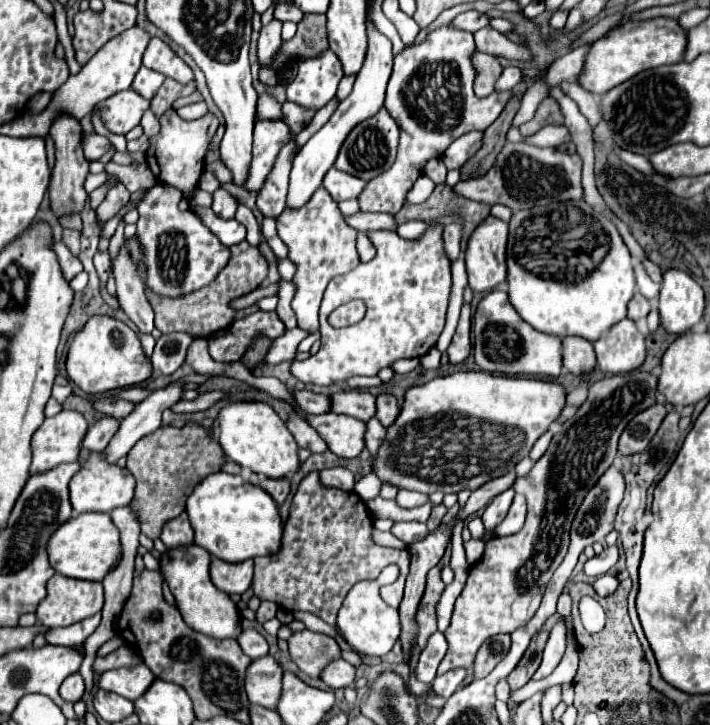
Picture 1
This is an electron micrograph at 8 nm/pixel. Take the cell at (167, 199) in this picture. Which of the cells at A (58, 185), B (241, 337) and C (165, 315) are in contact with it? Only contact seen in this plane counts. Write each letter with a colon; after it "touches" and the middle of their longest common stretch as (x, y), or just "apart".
A: apart
B: apart
C: touches (193, 290)

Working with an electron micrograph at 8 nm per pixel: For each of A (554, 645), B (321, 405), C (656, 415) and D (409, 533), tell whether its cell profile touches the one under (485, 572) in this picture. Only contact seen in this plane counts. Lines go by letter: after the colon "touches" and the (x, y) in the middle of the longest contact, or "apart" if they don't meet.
A: apart
B: apart
C: touches (628, 423)
D: apart

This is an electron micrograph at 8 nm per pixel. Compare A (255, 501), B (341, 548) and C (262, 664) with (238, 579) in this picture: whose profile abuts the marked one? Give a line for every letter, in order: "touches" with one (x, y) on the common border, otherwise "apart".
A: touches (231, 561)
B: touches (253, 572)
C: apart

